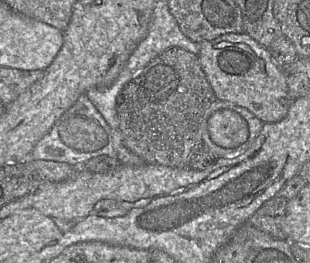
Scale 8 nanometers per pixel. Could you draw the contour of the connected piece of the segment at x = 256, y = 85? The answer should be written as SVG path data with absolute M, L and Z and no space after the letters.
M230 33L199 44L198 59L217 99L249 110L264 123L276 123L285 118L294 99L289 94L284 70L273 60L267 48L262 47L246 33Z

